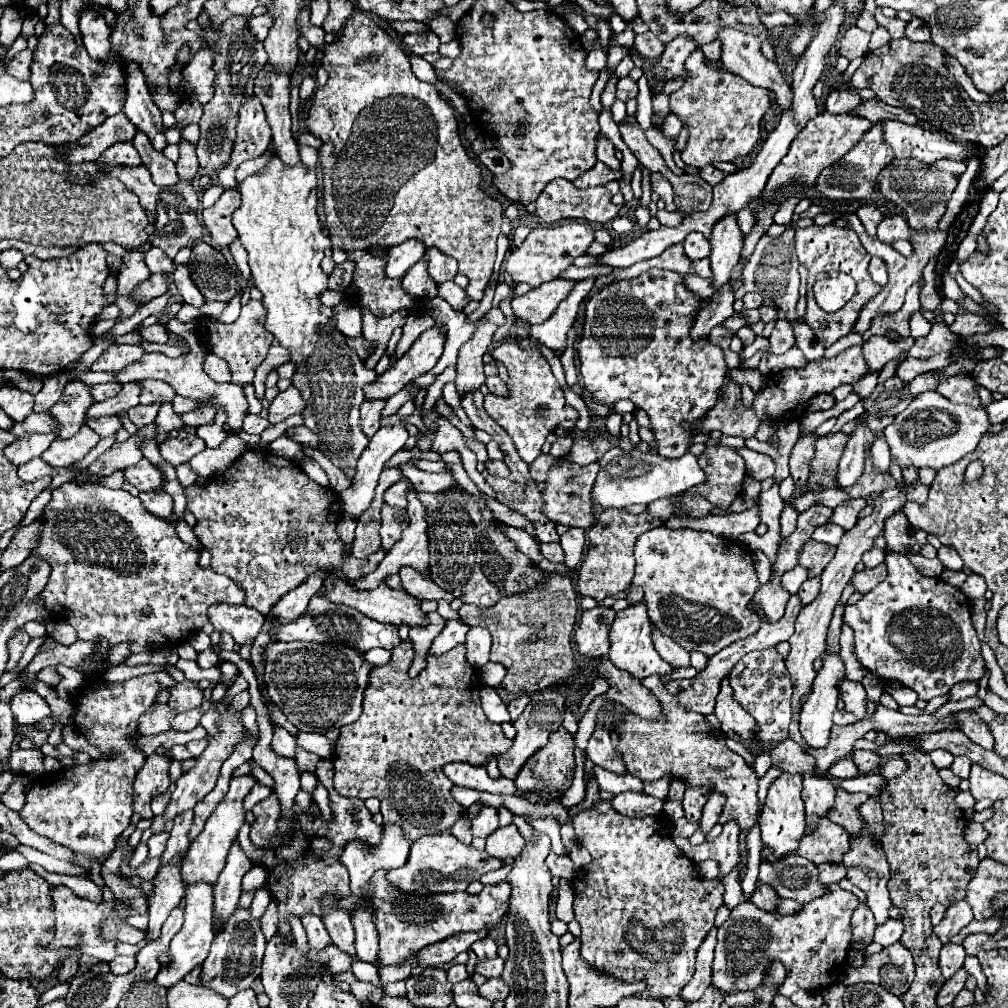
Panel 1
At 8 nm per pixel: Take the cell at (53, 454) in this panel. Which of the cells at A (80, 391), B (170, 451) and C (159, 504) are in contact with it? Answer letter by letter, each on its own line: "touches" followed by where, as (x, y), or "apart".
A: touches (72, 434)
B: apart
C: apart

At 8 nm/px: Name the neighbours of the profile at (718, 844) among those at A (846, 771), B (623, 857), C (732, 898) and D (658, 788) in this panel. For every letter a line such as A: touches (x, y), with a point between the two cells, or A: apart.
A: apart
B: touches (682, 852)
C: touches (727, 874)
D: apart

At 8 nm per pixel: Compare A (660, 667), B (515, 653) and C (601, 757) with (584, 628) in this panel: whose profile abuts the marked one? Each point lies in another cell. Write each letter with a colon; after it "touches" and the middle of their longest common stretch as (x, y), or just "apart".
A: touches (608, 635)
B: touches (575, 627)
C: apart

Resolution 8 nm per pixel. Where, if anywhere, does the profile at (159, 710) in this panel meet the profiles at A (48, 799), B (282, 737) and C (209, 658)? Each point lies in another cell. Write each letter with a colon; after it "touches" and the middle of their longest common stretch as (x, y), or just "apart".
A: touches (139, 719)
B: apart
C: apart

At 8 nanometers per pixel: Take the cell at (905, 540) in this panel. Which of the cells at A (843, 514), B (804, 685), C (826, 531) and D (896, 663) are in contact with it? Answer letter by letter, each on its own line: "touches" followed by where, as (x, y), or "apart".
A: apart
B: touches (887, 519)
C: apart
D: touches (900, 553)

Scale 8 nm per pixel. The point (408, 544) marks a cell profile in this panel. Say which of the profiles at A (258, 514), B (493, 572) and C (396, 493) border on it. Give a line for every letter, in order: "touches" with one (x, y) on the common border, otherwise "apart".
A: touches (371, 571)
B: touches (428, 527)
C: touches (407, 497)

